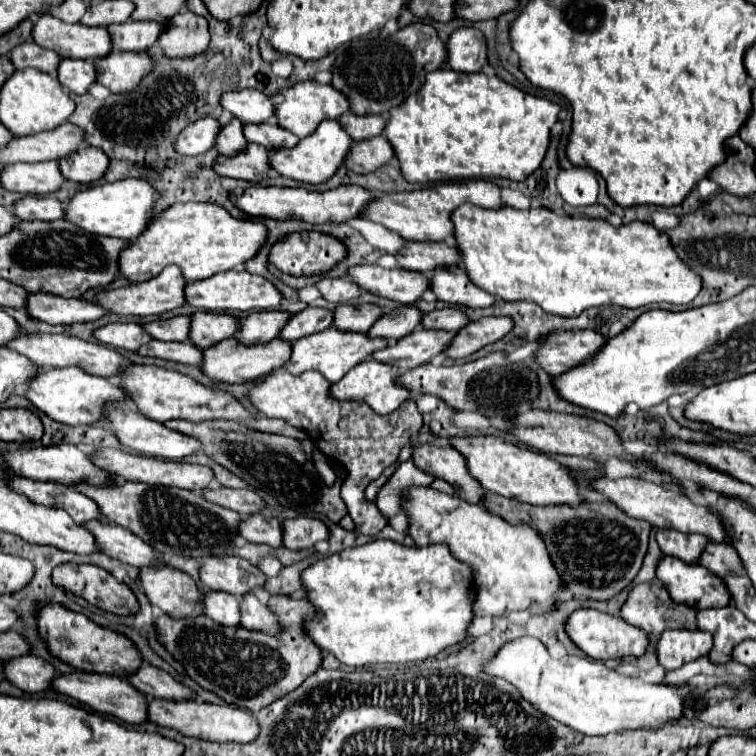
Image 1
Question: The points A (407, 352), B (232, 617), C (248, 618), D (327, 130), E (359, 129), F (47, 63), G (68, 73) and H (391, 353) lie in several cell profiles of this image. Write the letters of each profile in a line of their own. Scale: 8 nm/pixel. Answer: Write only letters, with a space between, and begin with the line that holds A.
A H
B
C
D
E
F
G

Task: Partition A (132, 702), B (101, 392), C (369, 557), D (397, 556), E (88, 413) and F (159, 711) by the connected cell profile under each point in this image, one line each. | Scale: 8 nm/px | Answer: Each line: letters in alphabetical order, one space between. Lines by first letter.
A
B E
C D
F

